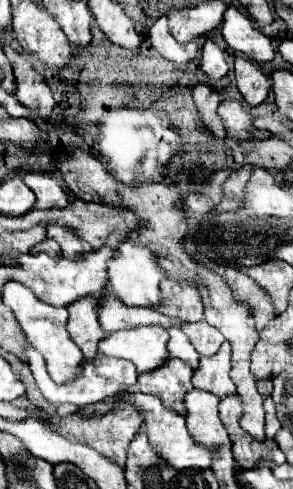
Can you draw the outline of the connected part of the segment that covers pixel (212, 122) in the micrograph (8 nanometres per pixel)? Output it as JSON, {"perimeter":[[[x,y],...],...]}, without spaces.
{"perimeter":[[[198,83],[192,87],[192,97],[194,97],[196,109],[198,109],[206,129],[210,129],[218,139],[224,139],[226,131],[224,131],[224,125],[222,125],[220,115],[216,111],[222,101],[222,93],[218,89],[204,85],[204,83]]]}

